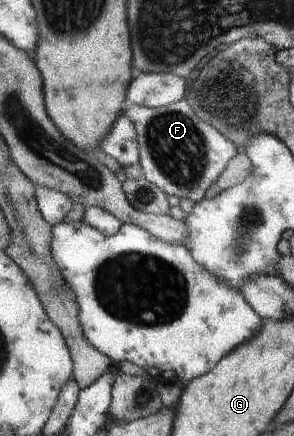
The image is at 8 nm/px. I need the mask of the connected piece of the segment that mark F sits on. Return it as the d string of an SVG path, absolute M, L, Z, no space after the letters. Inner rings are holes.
M127 99L124 106L124 114L136 125L140 140L140 166L143 176L147 177L149 182L161 187L169 196L190 198L194 203L202 201L205 199L207 190L216 184L221 178L221 173L242 150L242 148L238 149L232 140L219 132L209 121L203 120L187 99L159 108L138 105Z

